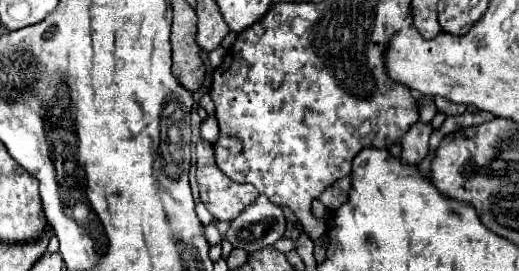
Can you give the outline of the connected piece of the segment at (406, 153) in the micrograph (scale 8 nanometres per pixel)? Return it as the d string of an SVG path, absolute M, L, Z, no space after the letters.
M420 122L416 126L412 126L412 130L408 130L408 134L400 140L400 144L402 144L400 160L402 160L402 164L418 166L428 156L430 134L432 134L432 126L420 124Z

